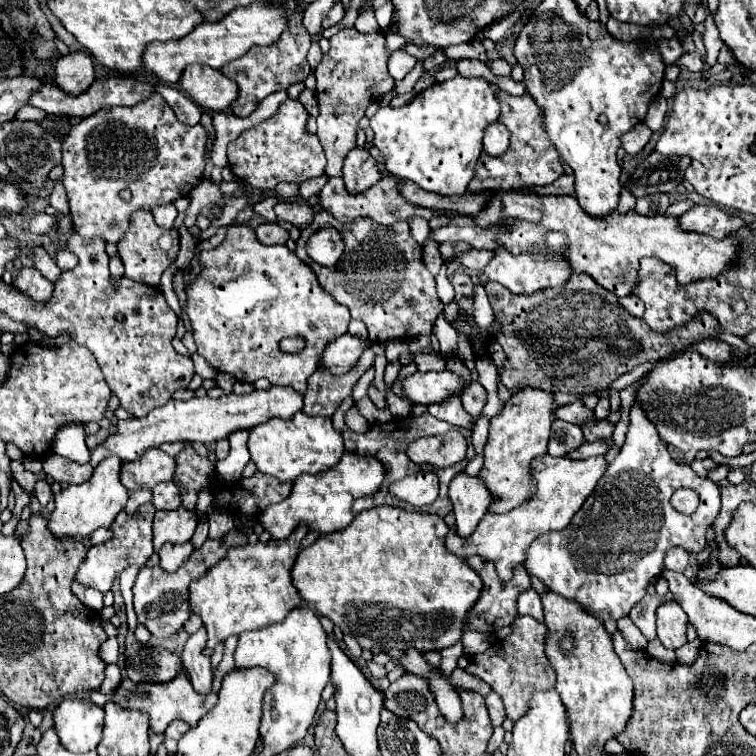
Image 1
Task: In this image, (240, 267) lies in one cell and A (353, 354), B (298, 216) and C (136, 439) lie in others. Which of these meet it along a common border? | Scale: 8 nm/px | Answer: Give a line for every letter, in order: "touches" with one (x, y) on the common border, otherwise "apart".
A: touches (327, 345)
B: apart
C: touches (288, 386)

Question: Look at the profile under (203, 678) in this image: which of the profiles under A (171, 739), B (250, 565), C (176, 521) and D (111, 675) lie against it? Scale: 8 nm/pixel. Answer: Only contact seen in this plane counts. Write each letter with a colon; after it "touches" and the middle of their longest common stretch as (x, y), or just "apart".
A: apart
B: touches (206, 642)
C: apart
D: apart

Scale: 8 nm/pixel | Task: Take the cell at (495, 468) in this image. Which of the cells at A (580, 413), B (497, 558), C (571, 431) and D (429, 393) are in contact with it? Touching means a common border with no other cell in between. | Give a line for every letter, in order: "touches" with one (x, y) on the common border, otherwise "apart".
A: touches (554, 412)
B: touches (531, 493)
C: touches (549, 435)
D: apart

